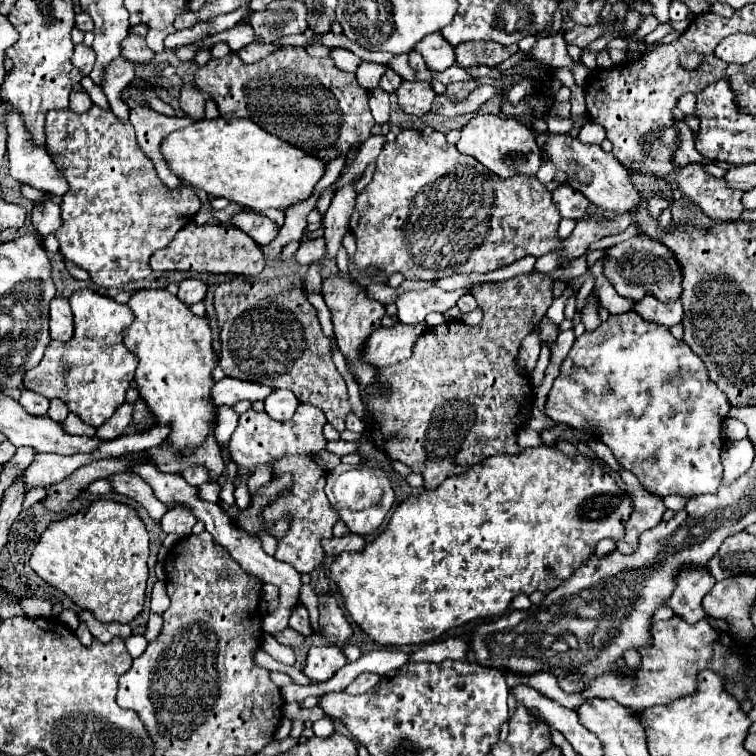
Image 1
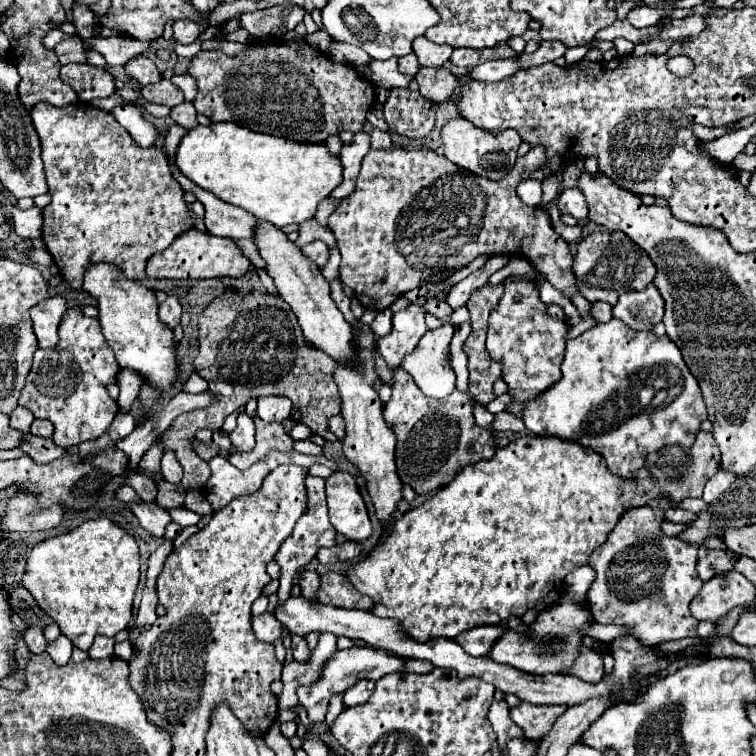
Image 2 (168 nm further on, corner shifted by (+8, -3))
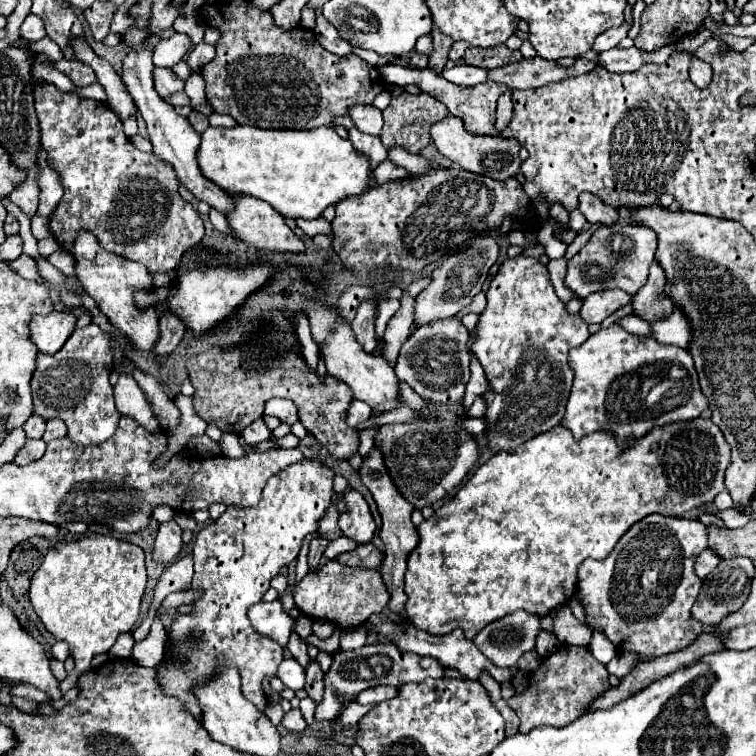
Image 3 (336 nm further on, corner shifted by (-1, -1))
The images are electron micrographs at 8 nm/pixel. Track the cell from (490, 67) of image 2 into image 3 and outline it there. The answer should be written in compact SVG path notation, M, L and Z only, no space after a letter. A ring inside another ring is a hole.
M457 65L453 69L445 69L443 77L451 83L457 85L479 85L479 83L487 83L489 79L489 69L485 67L471 67L471 65Z

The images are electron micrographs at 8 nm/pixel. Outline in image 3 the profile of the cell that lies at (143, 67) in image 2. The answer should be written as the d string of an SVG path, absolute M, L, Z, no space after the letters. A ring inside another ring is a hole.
M155 67L153 69L153 79L155 79L155 89L161 97L167 97L171 95L173 91L179 91L183 89L183 79L179 79L171 69L167 67Z

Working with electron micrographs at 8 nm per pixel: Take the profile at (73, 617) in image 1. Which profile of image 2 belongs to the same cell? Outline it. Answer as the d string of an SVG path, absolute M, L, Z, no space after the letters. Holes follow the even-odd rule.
M60 635L54 643L48 643L46 653L52 657L52 661L56 665L66 665L70 661L70 655L72 655L72 643L64 635Z

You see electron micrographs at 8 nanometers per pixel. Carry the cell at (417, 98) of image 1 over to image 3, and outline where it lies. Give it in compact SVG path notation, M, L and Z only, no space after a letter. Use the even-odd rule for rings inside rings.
M403 91L399 97L393 97L389 107L383 111L383 119L385 119L385 125L381 129L381 141L385 147L393 147L393 145L401 145L405 147L407 151L411 153L419 153L425 145L429 145L431 141L431 135L429 135L429 129L441 121L443 117L447 117L449 111L447 107L437 101L435 97L427 95L427 93L419 93L419 95L411 95L407 91Z

